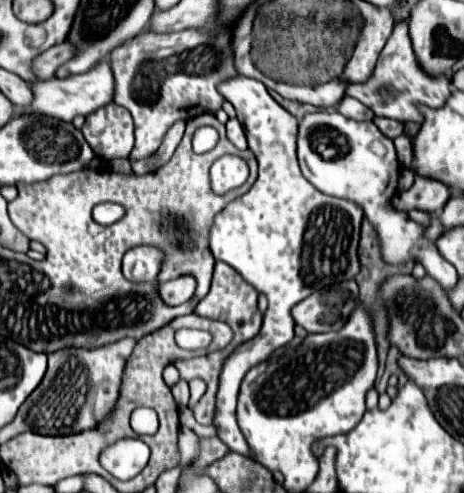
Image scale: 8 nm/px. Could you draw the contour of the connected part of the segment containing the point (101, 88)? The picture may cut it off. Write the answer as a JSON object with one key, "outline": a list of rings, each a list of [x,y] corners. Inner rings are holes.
{"outline":[[[100,62],[94,66],[94,70],[88,70],[84,74],[68,76],[68,78],[50,78],[50,80],[38,80],[30,84],[34,100],[20,112],[24,116],[50,116],[62,122],[72,122],[76,116],[88,116],[90,112],[98,110],[100,106],[112,102],[114,96],[114,78],[110,70],[110,62]]]}

